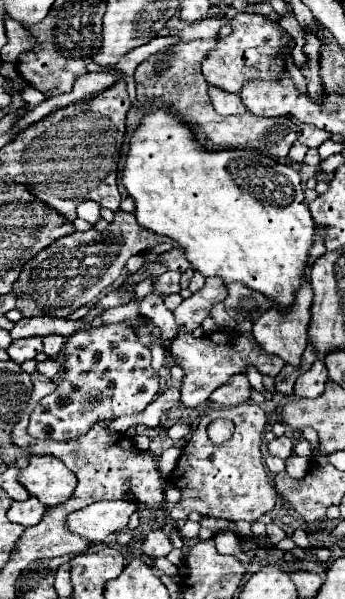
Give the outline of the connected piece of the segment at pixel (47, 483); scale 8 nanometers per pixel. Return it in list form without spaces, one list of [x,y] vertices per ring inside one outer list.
[[[32,455],[30,465],[20,471],[18,481],[46,507],[68,501],[76,489],[74,473],[54,455]]]

